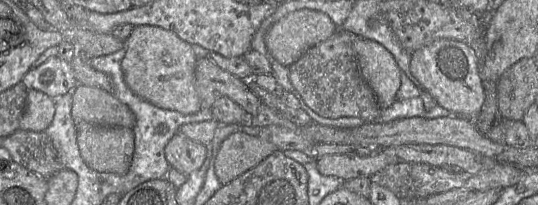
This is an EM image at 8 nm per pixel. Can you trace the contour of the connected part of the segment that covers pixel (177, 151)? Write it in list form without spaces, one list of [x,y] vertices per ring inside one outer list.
[[[177,133],[165,146],[164,153],[171,168],[188,176],[198,170],[205,162],[207,147]]]

